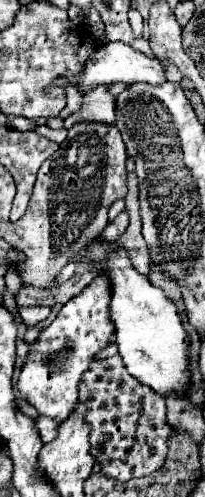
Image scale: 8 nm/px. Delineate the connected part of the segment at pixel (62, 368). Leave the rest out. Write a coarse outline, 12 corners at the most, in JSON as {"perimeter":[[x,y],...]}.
{"perimeter":[[94,278],[30,346],[18,378],[40,416],[70,416],[114,334]]}

